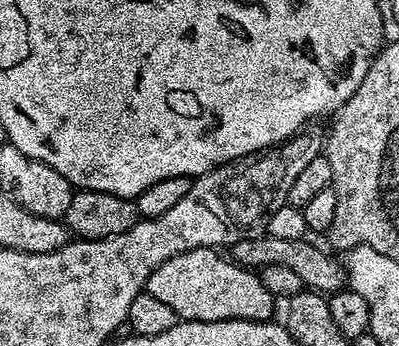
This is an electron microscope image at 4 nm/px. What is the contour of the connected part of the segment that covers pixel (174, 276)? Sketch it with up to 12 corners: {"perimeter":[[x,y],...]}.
{"perimeter":[[211,247],[163,261],[145,290],[178,320],[272,320],[260,274]]}

